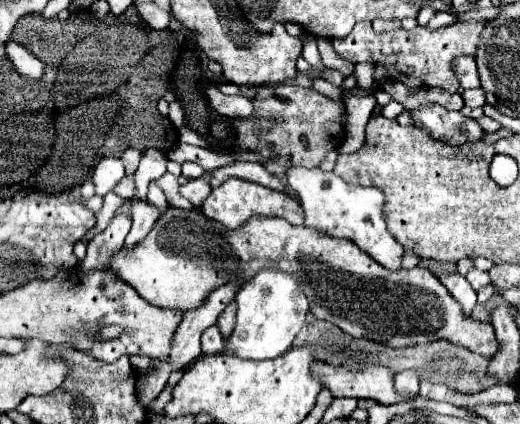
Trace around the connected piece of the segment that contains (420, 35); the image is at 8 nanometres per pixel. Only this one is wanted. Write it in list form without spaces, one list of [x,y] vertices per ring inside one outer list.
[[[362,20],[354,26],[354,30],[346,38],[336,38],[332,40],[334,52],[350,60],[352,64],[358,62],[372,62],[374,66],[384,66],[388,70],[388,80],[394,82],[404,82],[406,86],[420,88],[420,86],[438,86],[450,94],[458,92],[458,78],[452,72],[452,60],[460,54],[474,56],[476,54],[476,44],[478,36],[482,32],[486,22],[456,22],[438,30],[428,30],[422,26],[416,26],[414,30],[392,30],[386,34],[376,34],[372,24],[368,20]]]

